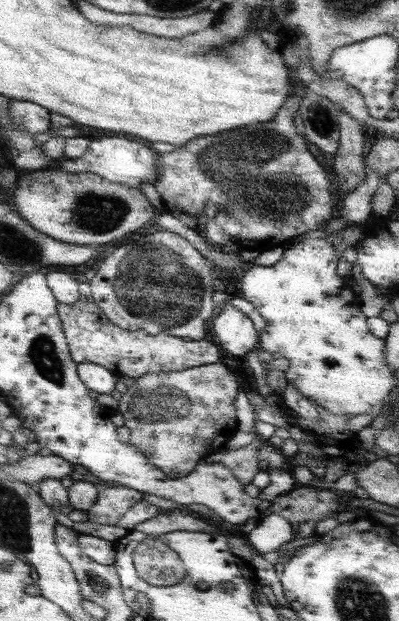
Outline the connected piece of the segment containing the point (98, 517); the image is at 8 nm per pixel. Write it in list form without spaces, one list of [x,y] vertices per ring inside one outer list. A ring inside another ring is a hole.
[[[113,486],[97,491],[96,501],[85,513],[87,520],[100,525],[114,525],[120,516],[142,499],[142,493],[124,486]]]

